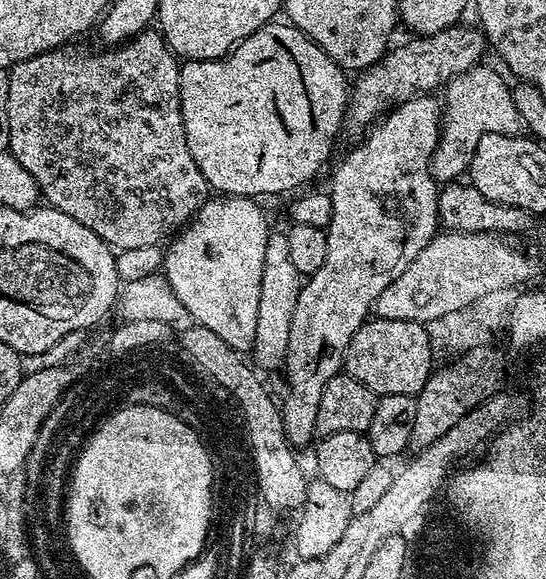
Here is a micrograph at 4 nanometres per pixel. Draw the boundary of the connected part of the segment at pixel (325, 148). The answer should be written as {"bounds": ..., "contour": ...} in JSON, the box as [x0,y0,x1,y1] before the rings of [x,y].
{"bounds":[180,22,348,198],"contour":[[[271,22],[262,28],[257,28],[221,60],[188,60],[181,65],[180,106],[184,118],[184,134],[188,138],[188,150],[192,150],[192,158],[196,158],[196,166],[200,166],[200,174],[204,174],[204,178],[215,193],[253,198],[278,196],[281,192],[293,193],[306,186],[301,184],[308,183],[325,166],[326,159],[334,148],[334,135],[340,130],[343,131],[348,99],[347,73],[343,72],[342,67],[336,62],[332,62],[332,58],[328,58],[328,54],[324,54],[324,50],[320,50],[320,46],[316,46],[316,42],[312,42],[310,36],[306,36],[289,22],[278,23]]]}

